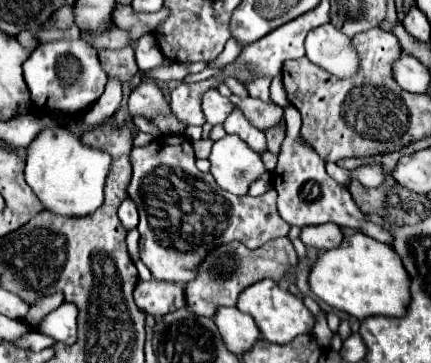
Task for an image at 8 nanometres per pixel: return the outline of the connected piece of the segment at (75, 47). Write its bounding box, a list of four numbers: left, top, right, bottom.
[24,39,108,115]

